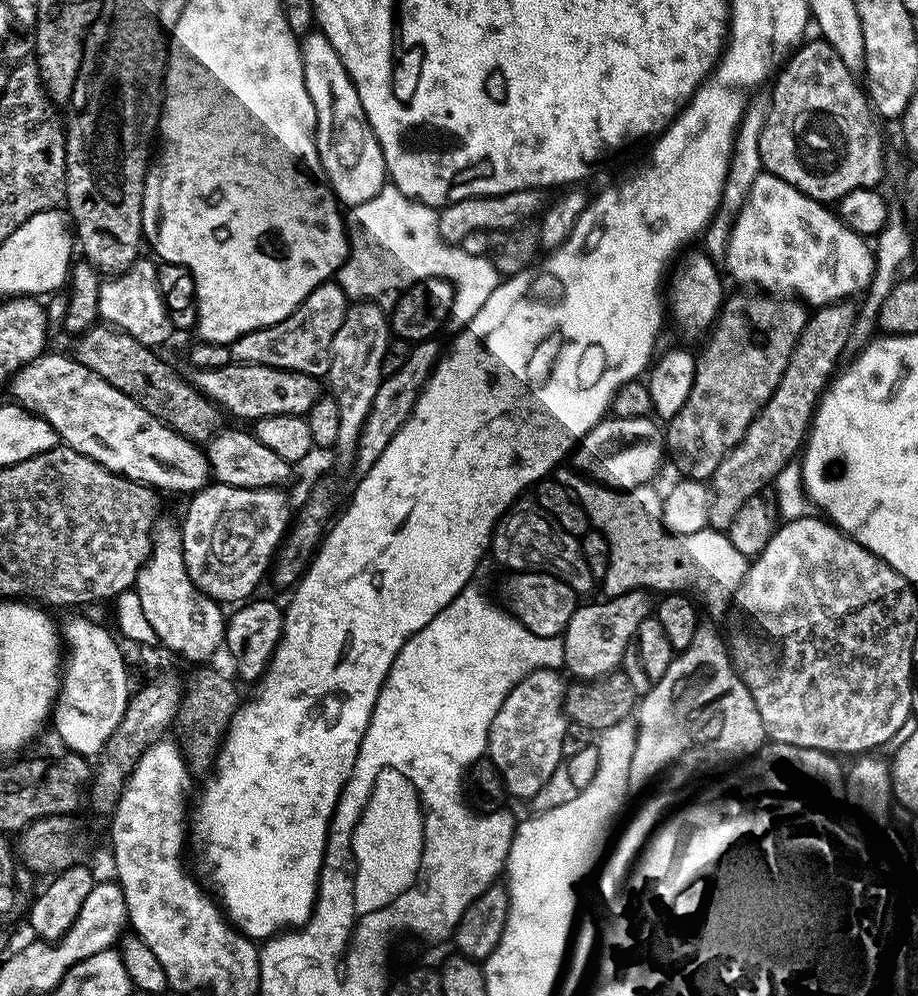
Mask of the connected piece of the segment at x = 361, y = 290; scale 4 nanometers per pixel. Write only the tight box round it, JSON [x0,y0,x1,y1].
[338,186,502,330]

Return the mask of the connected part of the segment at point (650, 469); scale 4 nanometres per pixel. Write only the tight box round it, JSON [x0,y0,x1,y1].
[574,418,666,490]

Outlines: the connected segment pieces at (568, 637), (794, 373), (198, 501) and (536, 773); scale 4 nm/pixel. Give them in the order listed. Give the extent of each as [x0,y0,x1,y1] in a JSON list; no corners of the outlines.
[[562,590,650,680],[708,299,856,530],[180,482,290,605],[487,668,569,799]]

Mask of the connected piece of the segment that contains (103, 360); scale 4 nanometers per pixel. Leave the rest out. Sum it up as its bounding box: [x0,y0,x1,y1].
[74,322,221,442]

